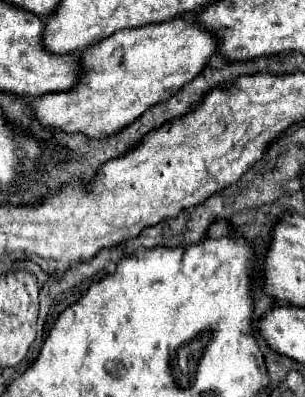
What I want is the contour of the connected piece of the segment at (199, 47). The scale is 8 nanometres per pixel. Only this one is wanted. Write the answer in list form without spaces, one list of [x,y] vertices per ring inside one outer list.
[[[175,17],[175,19],[163,21],[163,23],[151,23],[151,25],[137,27],[137,29],[123,29],[123,31],[103,39],[101,43],[89,47],[83,53],[83,57],[81,57],[83,77],[75,89],[71,89],[67,93],[43,95],[31,103],[31,109],[43,127],[57,127],[67,133],[81,131],[93,139],[107,137],[107,135],[119,131],[123,125],[129,125],[135,117],[143,115],[143,111],[147,111],[151,105],[169,99],[185,83],[193,81],[199,73],[203,73],[209,59],[217,51],[219,51],[217,35],[209,29],[203,29],[203,25],[199,25],[197,21],[187,21],[183,17]]]

